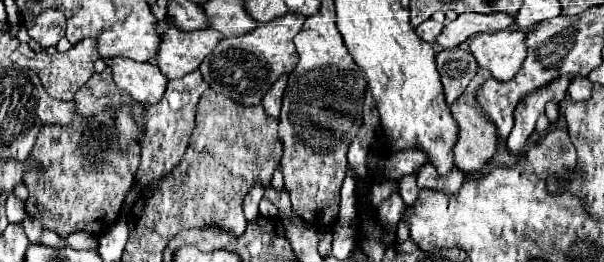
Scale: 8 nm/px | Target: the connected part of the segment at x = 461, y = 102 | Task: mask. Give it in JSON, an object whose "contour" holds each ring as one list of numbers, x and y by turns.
{"contour":[[479,68,475,78,469,82,469,86,465,88,465,92,461,94,461,98,451,106,451,114,453,118,457,120,459,124,459,140,457,140,457,146,455,146,455,166,465,172,465,174,477,174,483,170,485,164,489,164,497,152,497,126,483,114,481,106,477,106,477,100,473,98,475,90,485,82,489,80,491,74,489,70,485,68]]}

